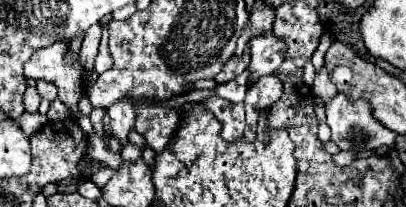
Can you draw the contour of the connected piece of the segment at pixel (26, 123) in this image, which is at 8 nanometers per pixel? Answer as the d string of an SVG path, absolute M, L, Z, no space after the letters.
M25 112L19 119L16 119L16 122L20 125L25 134L30 137L47 124L48 119L46 115L41 113L32 114Z

